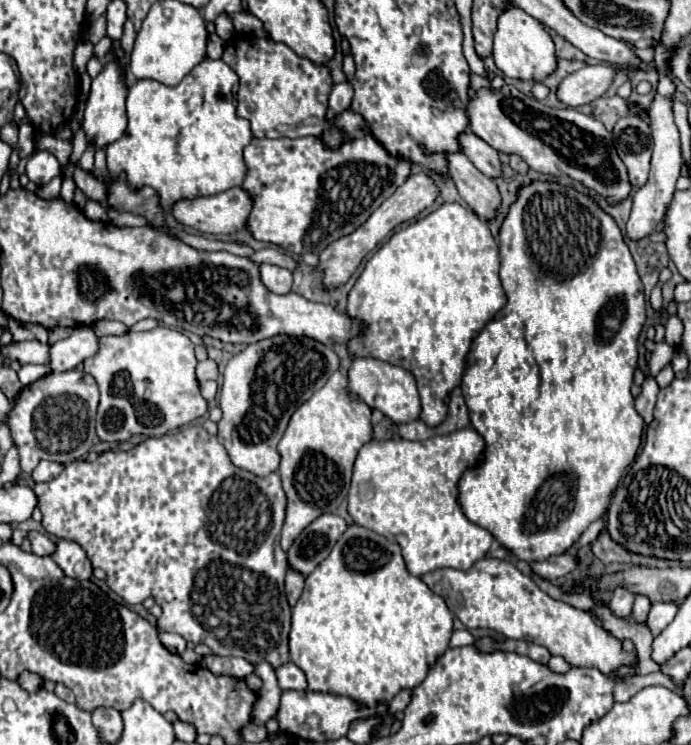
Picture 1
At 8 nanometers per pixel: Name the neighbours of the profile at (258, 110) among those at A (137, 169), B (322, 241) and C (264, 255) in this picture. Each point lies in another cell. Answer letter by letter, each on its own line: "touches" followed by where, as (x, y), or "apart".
A: touches (236, 96)
B: touches (288, 137)
C: apart

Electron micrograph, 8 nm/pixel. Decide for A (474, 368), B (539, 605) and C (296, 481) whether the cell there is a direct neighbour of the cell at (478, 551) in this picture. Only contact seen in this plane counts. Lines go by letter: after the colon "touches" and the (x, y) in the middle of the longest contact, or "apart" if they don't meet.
A: touches (461, 478)
B: touches (454, 568)
C: touches (353, 467)

